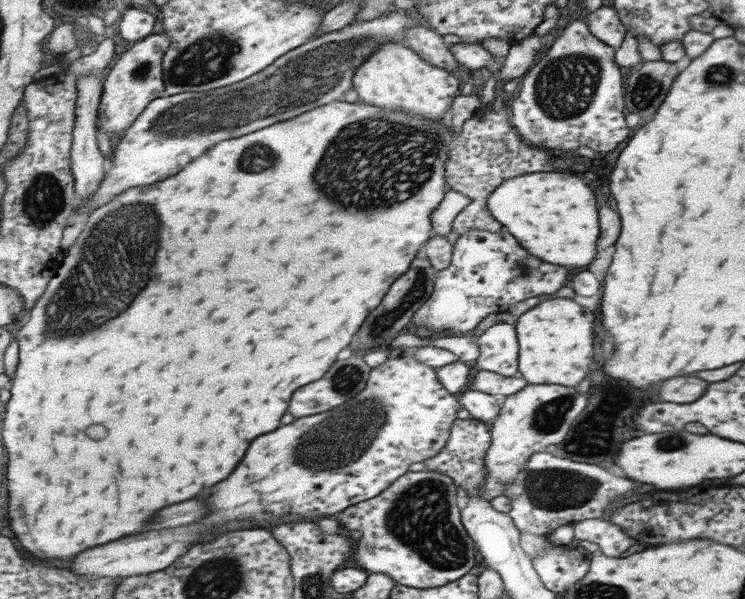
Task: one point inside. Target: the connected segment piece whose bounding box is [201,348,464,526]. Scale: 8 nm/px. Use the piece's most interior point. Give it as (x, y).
(317, 466)

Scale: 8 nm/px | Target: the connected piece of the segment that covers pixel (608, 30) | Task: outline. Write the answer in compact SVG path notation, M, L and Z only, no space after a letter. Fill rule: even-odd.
M599 7L589 11L583 20L587 22L590 32L607 46L617 49L625 36L625 27L620 22L615 10L609 7Z

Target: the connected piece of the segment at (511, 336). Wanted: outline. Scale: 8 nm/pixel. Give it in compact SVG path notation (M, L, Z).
M498 322L487 328L478 340L481 356L476 362L482 370L508 377L519 375L520 343L515 324Z

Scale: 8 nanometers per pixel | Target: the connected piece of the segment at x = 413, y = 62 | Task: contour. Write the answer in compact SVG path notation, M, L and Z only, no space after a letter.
M383 42L355 78L359 101L385 110L403 110L427 120L443 120L447 108L460 93L459 80L451 71L431 66L422 55L403 42Z

